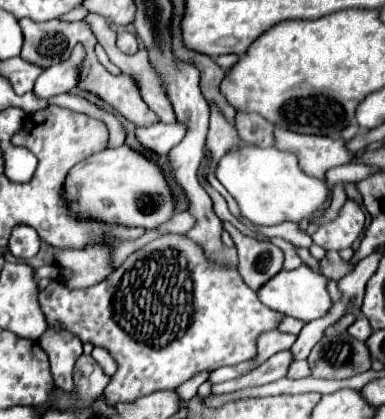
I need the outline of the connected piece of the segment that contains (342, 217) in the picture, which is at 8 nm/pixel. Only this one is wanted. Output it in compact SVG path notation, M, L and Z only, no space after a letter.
M349 201L339 211L337 219L321 225L317 229L317 235L313 235L313 243L323 247L325 251L341 251L353 245L353 241L361 235L365 225L365 215L359 209L357 203Z

